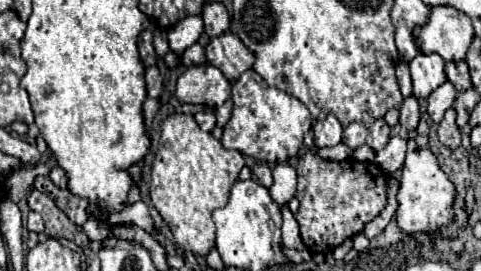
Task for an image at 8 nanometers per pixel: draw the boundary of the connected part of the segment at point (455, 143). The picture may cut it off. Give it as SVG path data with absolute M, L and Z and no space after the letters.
M449 108L447 112L445 112L445 118L443 118L443 122L439 124L439 128L437 128L437 134L439 134L439 140L447 146L447 148L459 148L461 146L461 132L459 132L459 128L457 128L457 124L455 124L455 110L453 108Z

